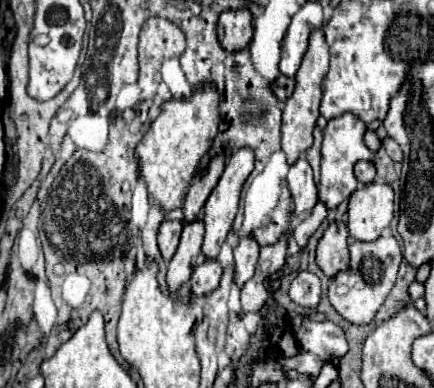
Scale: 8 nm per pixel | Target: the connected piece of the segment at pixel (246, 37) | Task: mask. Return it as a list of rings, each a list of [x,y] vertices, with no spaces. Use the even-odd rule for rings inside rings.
[[[248,8],[224,10],[220,14],[218,40],[228,52],[246,48],[252,36],[254,36],[254,28],[252,28],[252,14]]]

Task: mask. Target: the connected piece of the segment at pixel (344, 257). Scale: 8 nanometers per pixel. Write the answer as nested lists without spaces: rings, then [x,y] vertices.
[[[344,222],[328,224],[316,248],[316,264],[330,278],[348,268],[348,228]]]

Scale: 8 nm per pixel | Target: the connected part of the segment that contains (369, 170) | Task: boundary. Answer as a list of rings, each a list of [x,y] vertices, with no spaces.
[[[358,162],[354,166],[354,174],[356,174],[356,180],[360,180],[362,184],[370,184],[376,176],[376,168],[372,162]]]

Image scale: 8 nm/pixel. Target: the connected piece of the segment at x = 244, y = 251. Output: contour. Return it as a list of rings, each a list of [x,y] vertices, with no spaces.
[[[244,238],[240,246],[234,250],[234,282],[238,288],[242,288],[254,274],[256,258],[258,258],[258,244],[254,238]]]

